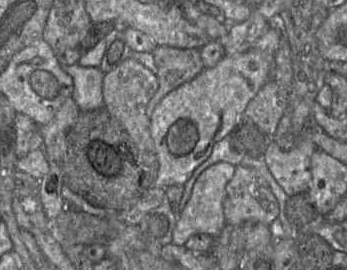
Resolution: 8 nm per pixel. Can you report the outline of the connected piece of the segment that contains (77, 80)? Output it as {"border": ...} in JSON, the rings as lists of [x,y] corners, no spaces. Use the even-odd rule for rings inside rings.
{"border":[[[73,64],[62,69],[73,79],[72,98],[81,111],[91,111],[104,107],[102,83],[104,74],[96,67]]]}

